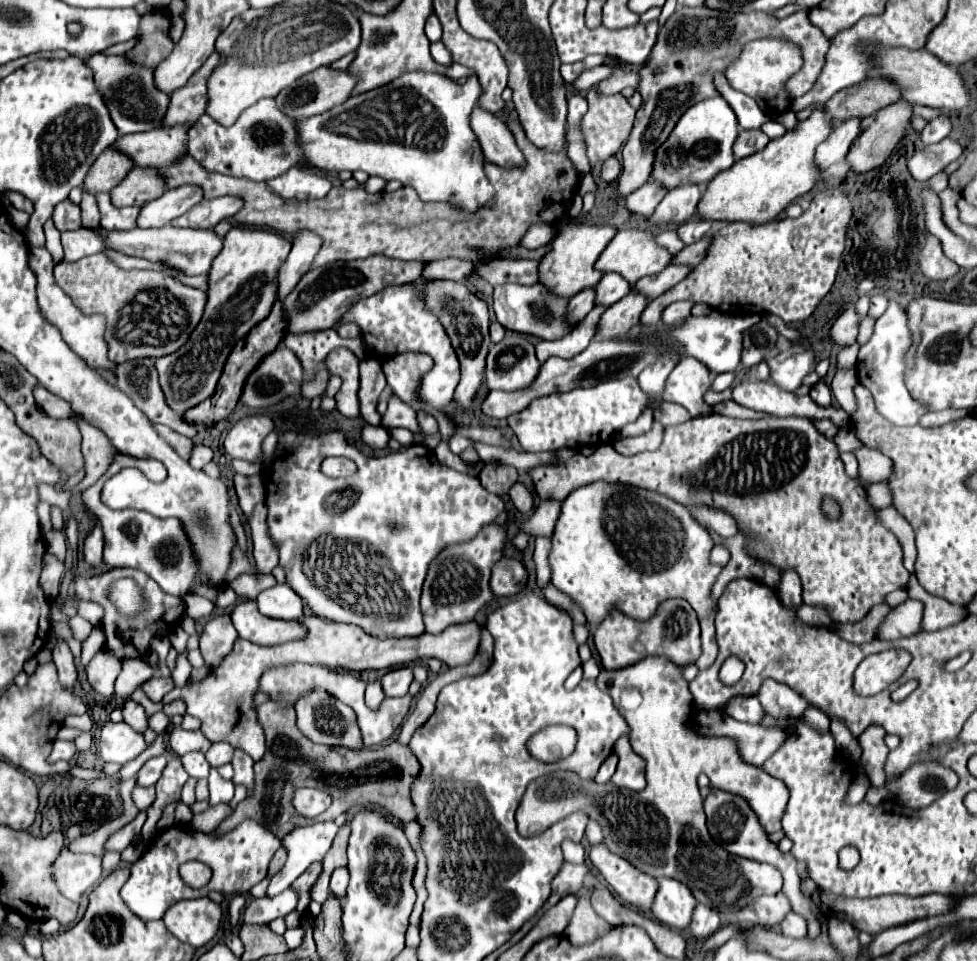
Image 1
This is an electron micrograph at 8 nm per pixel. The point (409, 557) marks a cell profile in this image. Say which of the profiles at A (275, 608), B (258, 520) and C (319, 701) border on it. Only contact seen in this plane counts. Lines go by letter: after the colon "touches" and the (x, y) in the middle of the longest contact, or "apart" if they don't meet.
A: touches (295, 591)
B: touches (269, 532)
C: apart

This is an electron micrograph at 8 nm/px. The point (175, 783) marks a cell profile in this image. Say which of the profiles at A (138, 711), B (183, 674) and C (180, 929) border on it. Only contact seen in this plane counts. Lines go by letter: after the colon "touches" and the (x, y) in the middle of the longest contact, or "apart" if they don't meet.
A: apart
B: apart
C: apart

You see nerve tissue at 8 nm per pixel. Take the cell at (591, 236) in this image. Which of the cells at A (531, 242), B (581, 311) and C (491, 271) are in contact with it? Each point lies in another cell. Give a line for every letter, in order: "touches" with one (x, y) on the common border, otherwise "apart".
A: touches (554, 234)
B: touches (581, 290)
C: touches (540, 271)

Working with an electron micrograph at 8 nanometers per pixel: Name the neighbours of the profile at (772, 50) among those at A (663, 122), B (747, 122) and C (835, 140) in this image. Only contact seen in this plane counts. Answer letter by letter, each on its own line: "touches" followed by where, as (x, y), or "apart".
A: touches (782, 37)
B: touches (746, 94)
C: apart

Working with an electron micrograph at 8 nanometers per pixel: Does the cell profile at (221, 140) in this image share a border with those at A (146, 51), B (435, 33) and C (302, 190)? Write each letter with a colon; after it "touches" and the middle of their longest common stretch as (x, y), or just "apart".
A: apart
B: apart
C: touches (285, 172)

